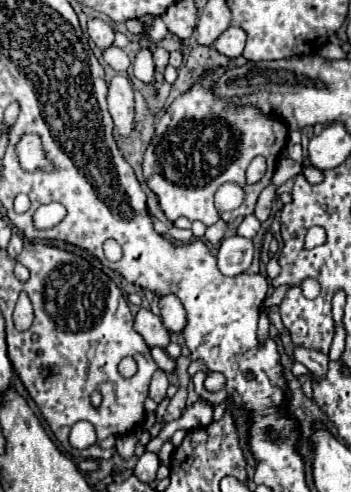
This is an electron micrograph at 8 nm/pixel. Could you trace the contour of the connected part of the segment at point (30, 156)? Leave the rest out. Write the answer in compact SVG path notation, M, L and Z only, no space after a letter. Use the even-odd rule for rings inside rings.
M24 135L20 139L20 145L16 145L16 151L18 151L18 159L20 159L20 165L26 169L26 171L34 171L38 167L42 169L52 169L50 163L44 159L44 151L42 151L42 145L40 145L40 139L36 135Z

